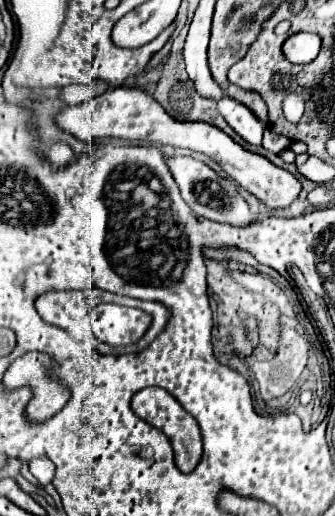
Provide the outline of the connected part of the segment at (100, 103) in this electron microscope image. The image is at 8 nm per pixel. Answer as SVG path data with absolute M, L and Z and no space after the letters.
M115 88L115 90L107 90L91 98L89 102L81 102L77 106L65 106L55 116L55 124L63 132L83 142L89 142L91 138L111 136L111 138L123 138L123 140L151 140L163 146L169 144L175 148L187 148L193 152L201 152L213 158L241 188L257 196L271 210L289 208L301 192L301 182L291 172L277 168L275 164L271 164L267 158L259 154L243 150L225 132L221 132L219 128L213 128L211 124L205 124L205 122L187 124L187 122L173 120L161 108L161 104L157 104L155 98L141 88Z

